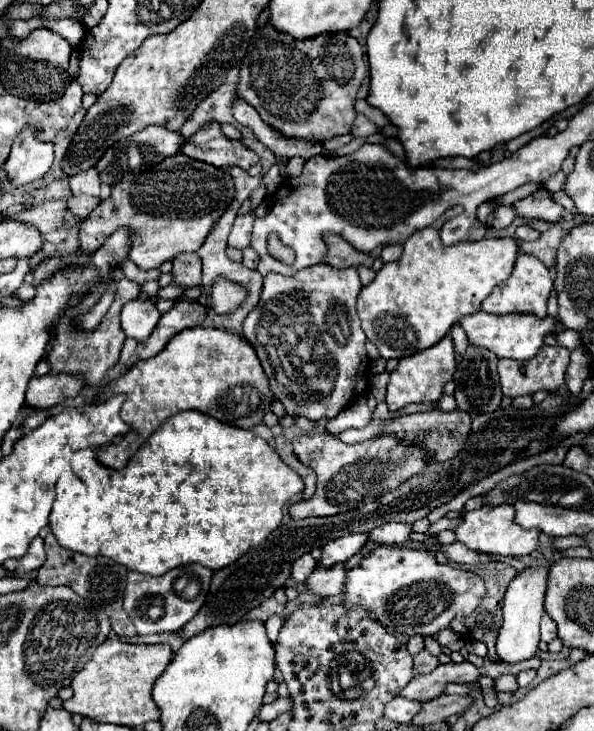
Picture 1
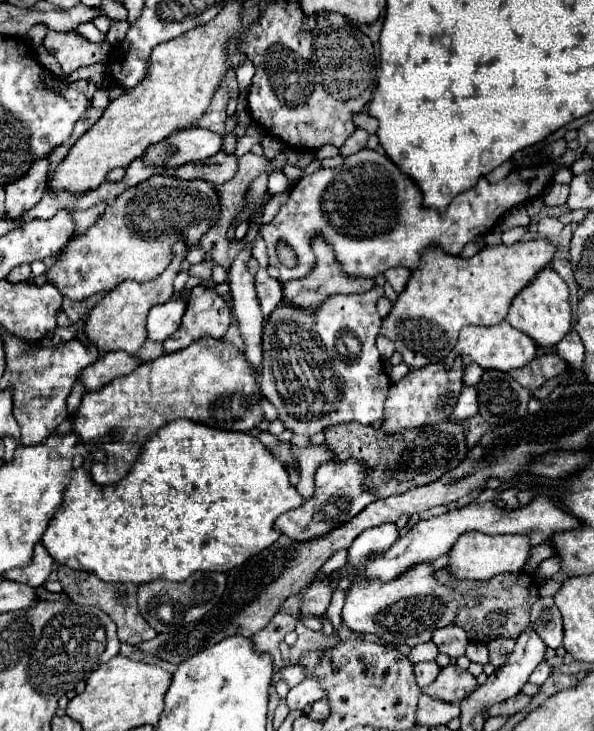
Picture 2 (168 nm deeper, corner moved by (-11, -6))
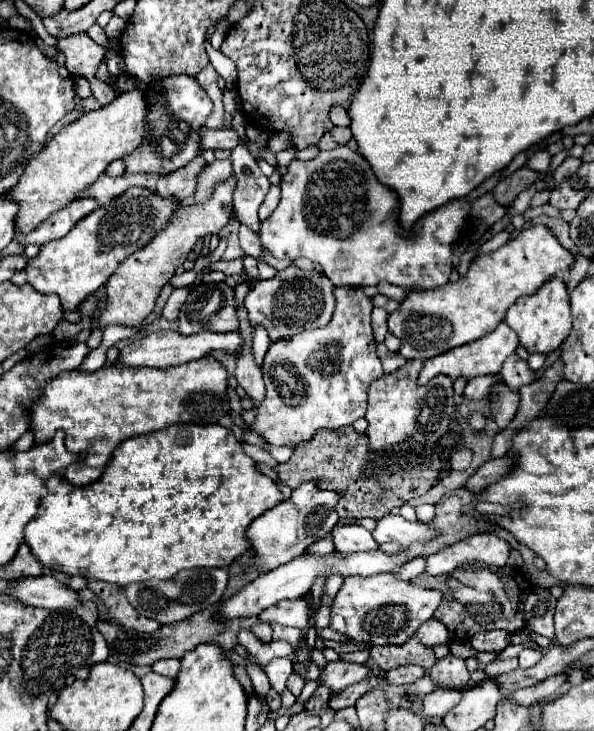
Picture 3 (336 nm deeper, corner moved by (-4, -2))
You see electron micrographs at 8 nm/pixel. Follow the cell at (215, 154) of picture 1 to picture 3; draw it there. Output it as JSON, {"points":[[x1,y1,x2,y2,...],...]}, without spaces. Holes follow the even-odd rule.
{"points":[[197,156,189,166,183,166,181,170,175,170,161,178,155,186,155,194,163,198,177,198,179,204,191,204,195,194,195,180,201,168,205,166,205,158]]}

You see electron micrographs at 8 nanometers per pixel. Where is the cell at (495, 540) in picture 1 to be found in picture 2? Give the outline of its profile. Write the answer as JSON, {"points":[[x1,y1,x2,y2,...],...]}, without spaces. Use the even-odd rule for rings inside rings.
{"points":[[480,532,462,534,450,550,450,574,456,578,472,578,472,580,488,580,496,574,504,572,520,572,530,558,532,544,526,534,514,536,488,536]]}

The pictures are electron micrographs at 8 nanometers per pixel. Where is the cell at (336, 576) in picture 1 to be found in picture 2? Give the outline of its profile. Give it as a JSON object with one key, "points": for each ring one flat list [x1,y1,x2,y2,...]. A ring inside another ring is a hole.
{"points":[[314,580,312,586,308,586,308,590,304,592,302,604,300,604,300,612,310,614,310,616,320,616,326,612,330,600,332,600,332,586,330,582,324,580]]}

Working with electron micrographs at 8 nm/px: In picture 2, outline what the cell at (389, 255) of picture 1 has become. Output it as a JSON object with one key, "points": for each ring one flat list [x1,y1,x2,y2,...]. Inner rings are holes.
{"points":[[394,266,394,268,388,268,384,274,386,274,386,280,392,284,392,288,398,292,398,290,404,290,410,270,406,266]]}

